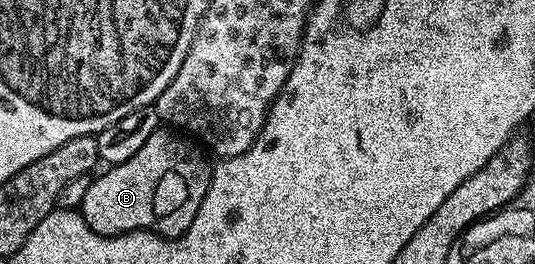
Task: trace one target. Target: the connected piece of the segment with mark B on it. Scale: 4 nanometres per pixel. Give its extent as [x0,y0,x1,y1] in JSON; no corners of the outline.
[78,129,212,239]

